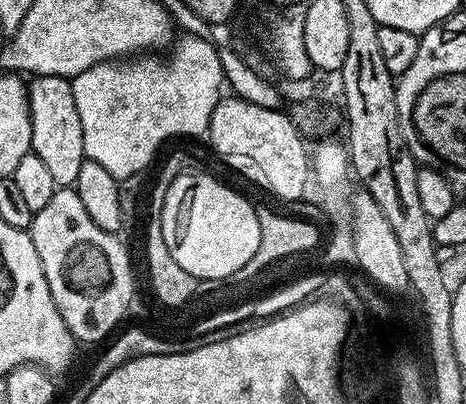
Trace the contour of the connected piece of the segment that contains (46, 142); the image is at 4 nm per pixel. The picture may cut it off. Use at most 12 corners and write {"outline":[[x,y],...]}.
{"outline":[[70,81],[29,82],[32,152],[55,186],[85,163]]}

